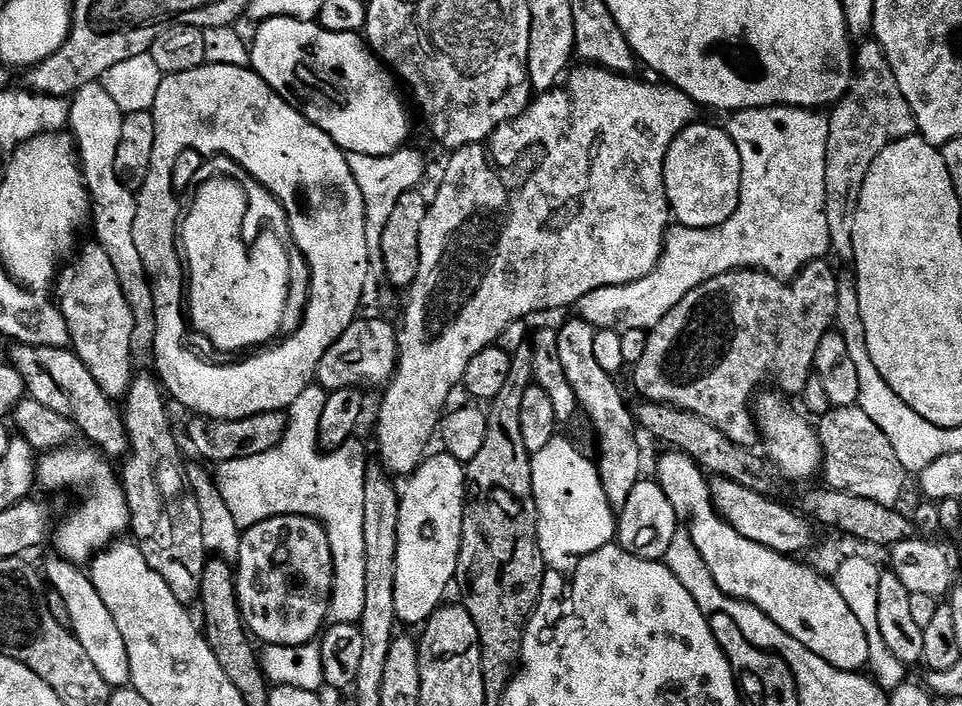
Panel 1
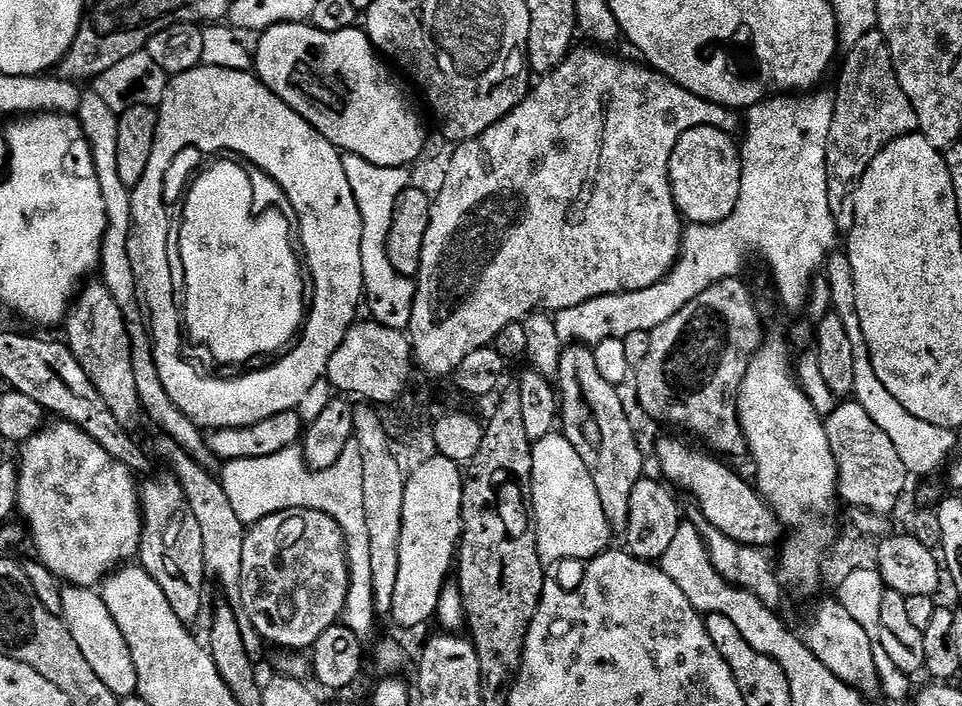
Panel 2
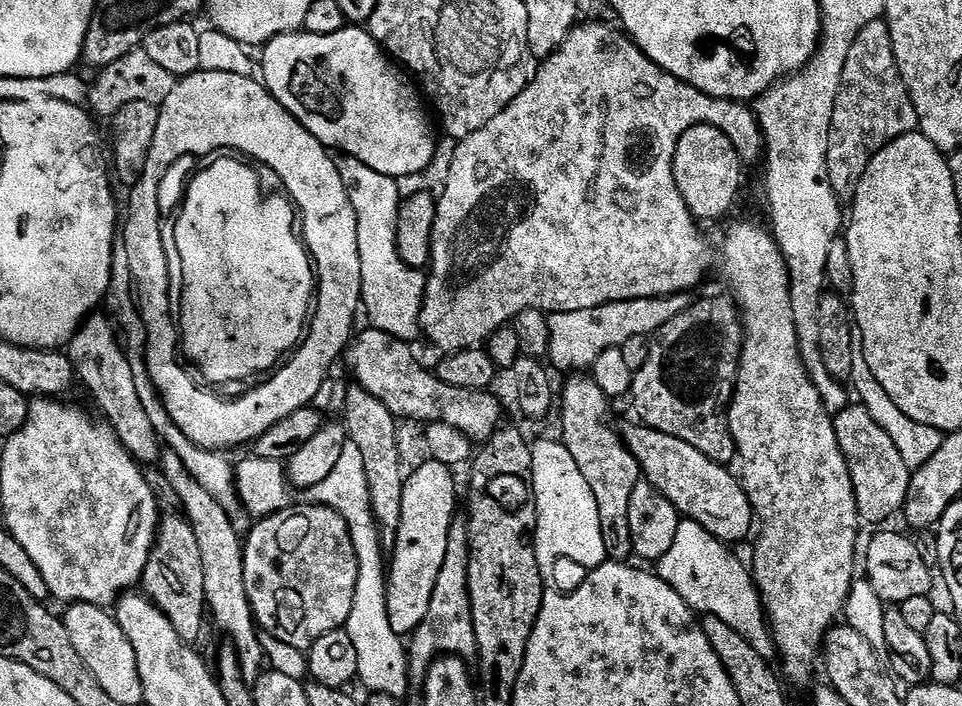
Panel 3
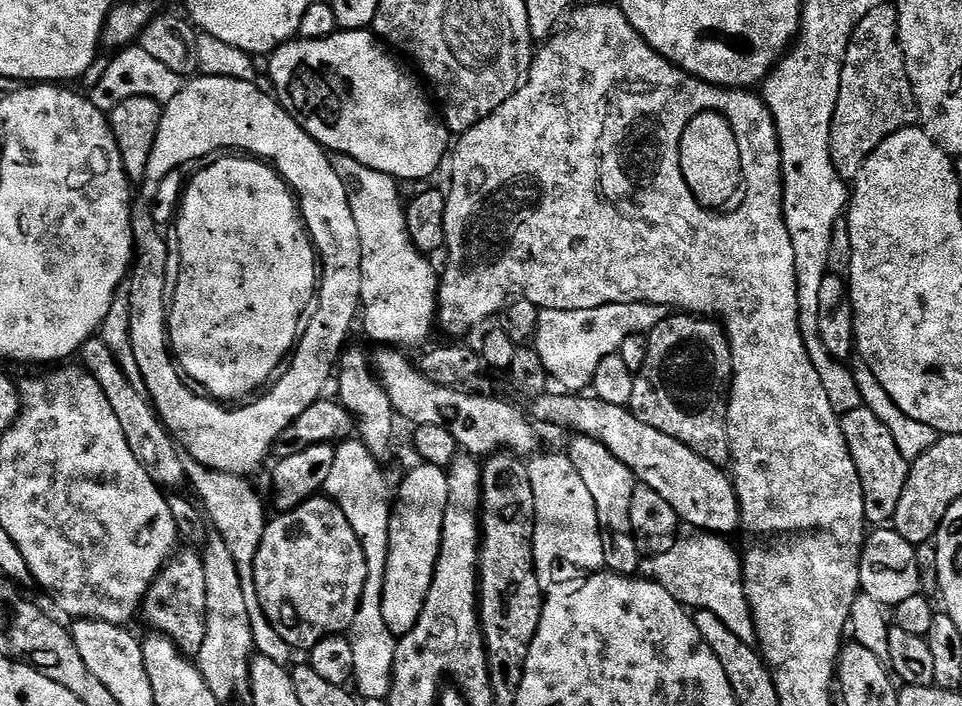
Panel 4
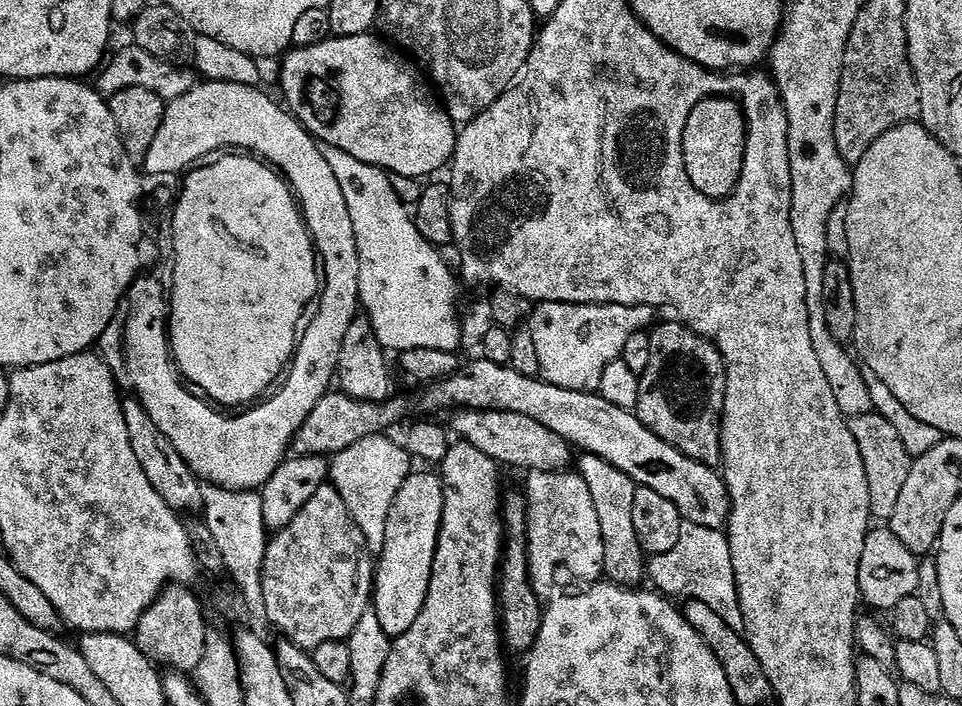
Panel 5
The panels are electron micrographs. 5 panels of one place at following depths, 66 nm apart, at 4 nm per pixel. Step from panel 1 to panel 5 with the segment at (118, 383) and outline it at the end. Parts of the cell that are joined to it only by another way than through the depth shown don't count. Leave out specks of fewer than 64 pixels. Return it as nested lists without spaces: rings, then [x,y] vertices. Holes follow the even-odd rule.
[[[128,398],[124,400],[124,417],[126,418],[126,430],[130,434],[130,446],[134,446],[134,454],[138,454],[138,462],[142,462],[142,470],[146,470],[146,478],[150,478],[150,486],[162,494],[162,502],[170,506],[178,514],[200,514],[204,511],[204,499],[202,490],[204,484],[200,477],[196,476],[186,466],[182,454],[174,450],[174,446],[158,430],[154,418],[146,414],[146,410],[140,405],[139,400]]]

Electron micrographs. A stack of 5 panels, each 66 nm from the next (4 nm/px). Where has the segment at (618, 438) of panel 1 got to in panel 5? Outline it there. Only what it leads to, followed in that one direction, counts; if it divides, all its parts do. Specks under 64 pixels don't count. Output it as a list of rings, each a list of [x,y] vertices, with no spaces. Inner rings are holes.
[[[587,454],[579,457],[578,475],[590,486],[590,498],[594,501],[594,510],[598,513],[598,527],[602,529],[604,547],[604,576],[613,584],[625,590],[636,590],[644,580],[646,557],[634,531],[634,494],[638,487],[618,466],[610,466],[597,456]]]

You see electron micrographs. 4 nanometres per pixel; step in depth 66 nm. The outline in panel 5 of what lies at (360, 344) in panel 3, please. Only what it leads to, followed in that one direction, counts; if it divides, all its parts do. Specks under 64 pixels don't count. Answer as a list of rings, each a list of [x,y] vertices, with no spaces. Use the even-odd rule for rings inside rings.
[[[465,408],[457,411],[450,423],[453,433],[456,432],[463,443],[474,446],[474,450],[482,450],[491,460],[501,466],[509,464],[512,468],[528,468],[533,472],[562,472],[574,455],[573,449],[554,430],[546,430],[546,426],[534,422],[534,418],[526,418],[526,414],[514,414],[502,410],[474,410]]]

